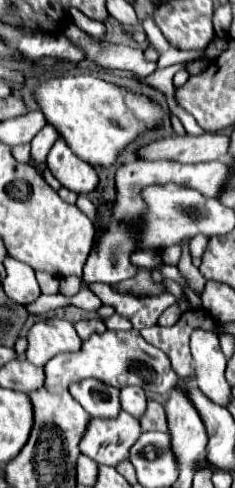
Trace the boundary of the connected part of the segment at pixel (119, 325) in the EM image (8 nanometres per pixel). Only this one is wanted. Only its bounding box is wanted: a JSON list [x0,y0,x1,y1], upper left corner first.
[105,314,133,330]

